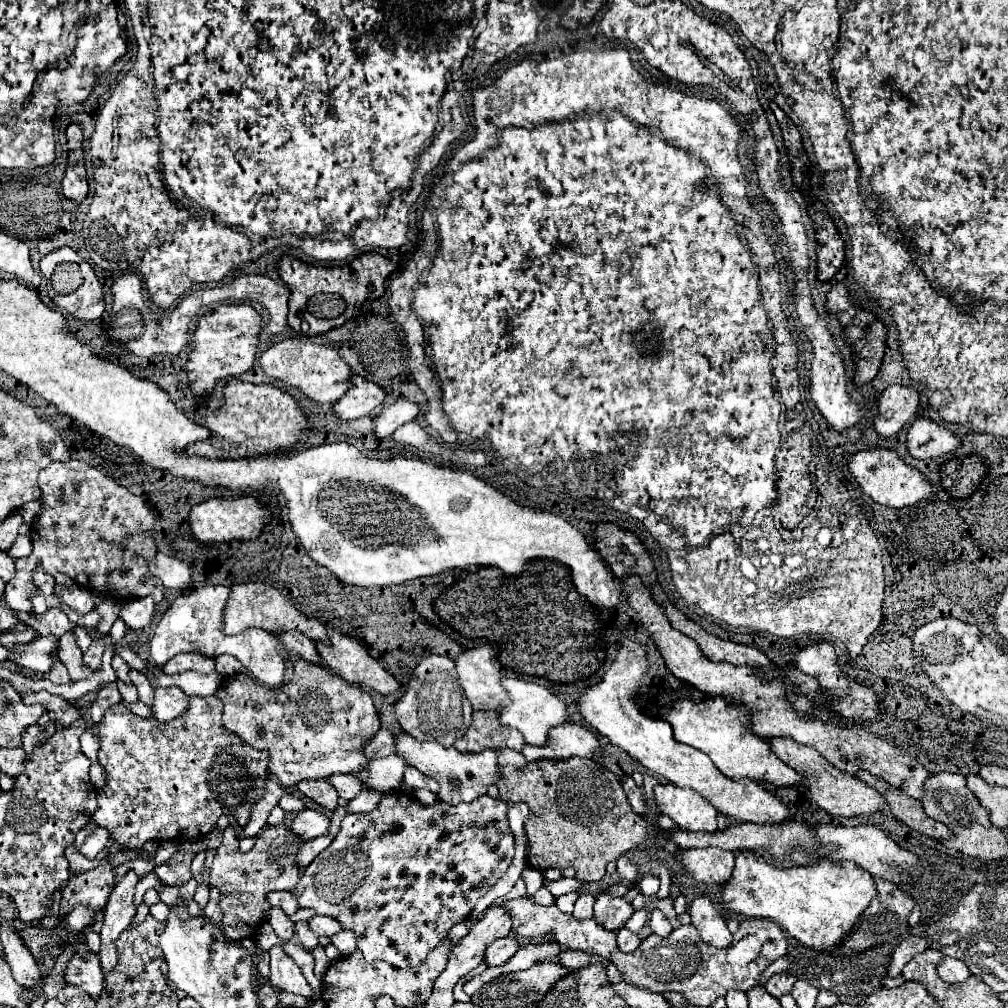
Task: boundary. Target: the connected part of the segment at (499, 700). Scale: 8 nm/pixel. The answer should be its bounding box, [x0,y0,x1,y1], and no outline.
[454,644,508,710]

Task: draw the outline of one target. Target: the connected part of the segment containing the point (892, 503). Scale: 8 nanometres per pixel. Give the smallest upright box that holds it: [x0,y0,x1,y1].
[848,448,934,508]

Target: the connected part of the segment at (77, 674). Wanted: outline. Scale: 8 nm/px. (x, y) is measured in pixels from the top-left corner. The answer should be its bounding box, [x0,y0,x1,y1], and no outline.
[60,632,92,680]

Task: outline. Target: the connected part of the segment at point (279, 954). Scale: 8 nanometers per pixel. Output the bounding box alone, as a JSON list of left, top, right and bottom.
[270,946,314,998]

